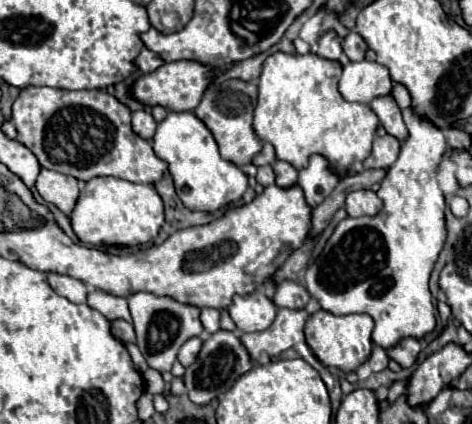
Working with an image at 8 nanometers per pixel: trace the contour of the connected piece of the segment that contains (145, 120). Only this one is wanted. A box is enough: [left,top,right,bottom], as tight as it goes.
[133,110,157,140]

